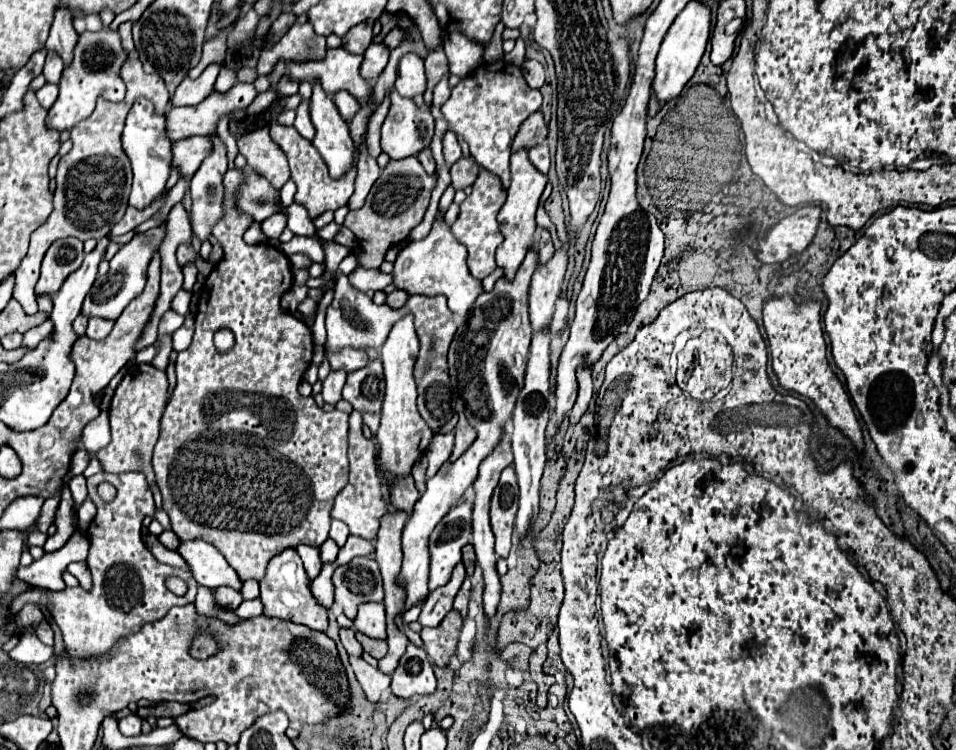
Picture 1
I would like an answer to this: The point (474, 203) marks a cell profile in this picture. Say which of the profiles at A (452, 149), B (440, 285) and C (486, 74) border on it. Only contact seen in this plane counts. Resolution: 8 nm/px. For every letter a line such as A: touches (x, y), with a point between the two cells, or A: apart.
A: apart
B: touches (467, 254)
C: touches (494, 174)

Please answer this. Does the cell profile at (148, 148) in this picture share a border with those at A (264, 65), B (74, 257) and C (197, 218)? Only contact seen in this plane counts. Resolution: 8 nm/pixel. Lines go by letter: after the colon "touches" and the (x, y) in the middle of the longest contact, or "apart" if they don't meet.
A: apart
B: apart
C: apart

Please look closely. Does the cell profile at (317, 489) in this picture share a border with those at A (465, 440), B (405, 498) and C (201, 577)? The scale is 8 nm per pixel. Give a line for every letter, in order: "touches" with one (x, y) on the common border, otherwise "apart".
A: apart
B: apart
C: touches (219, 552)

